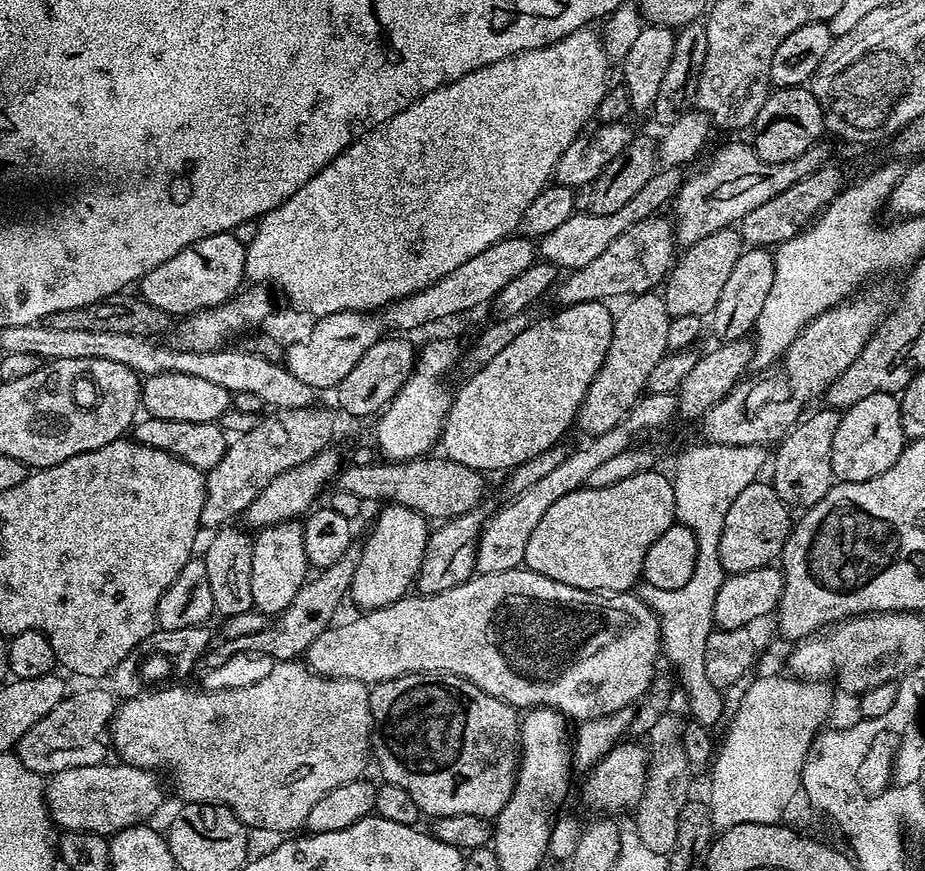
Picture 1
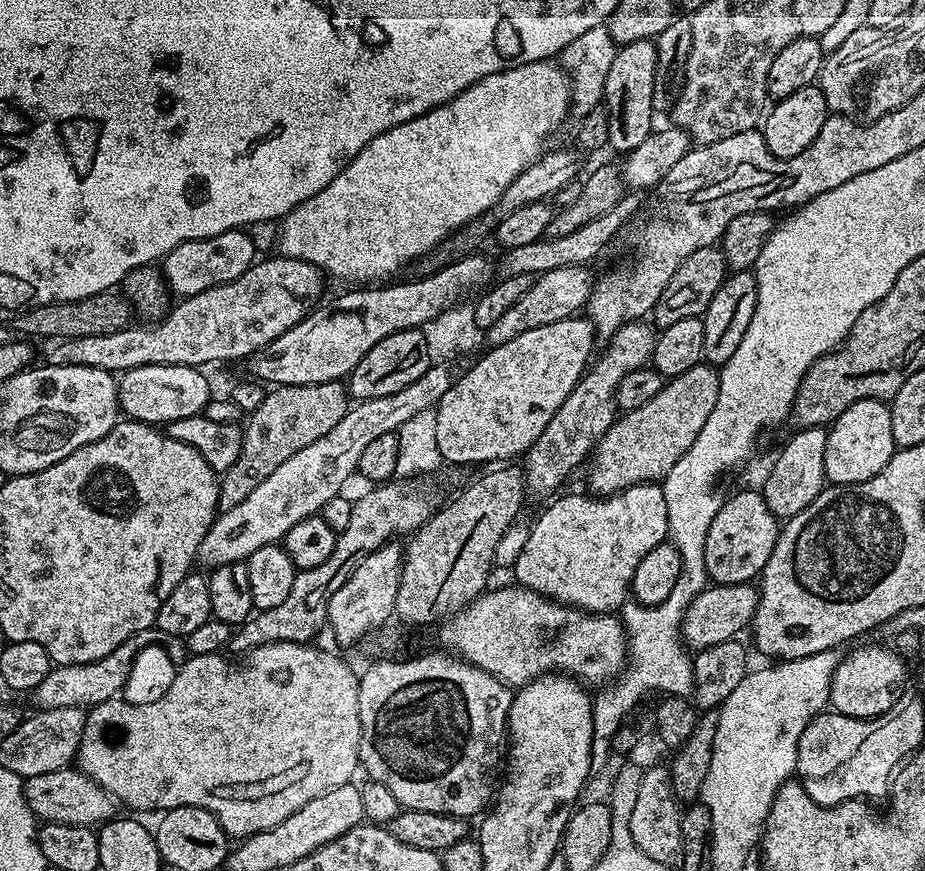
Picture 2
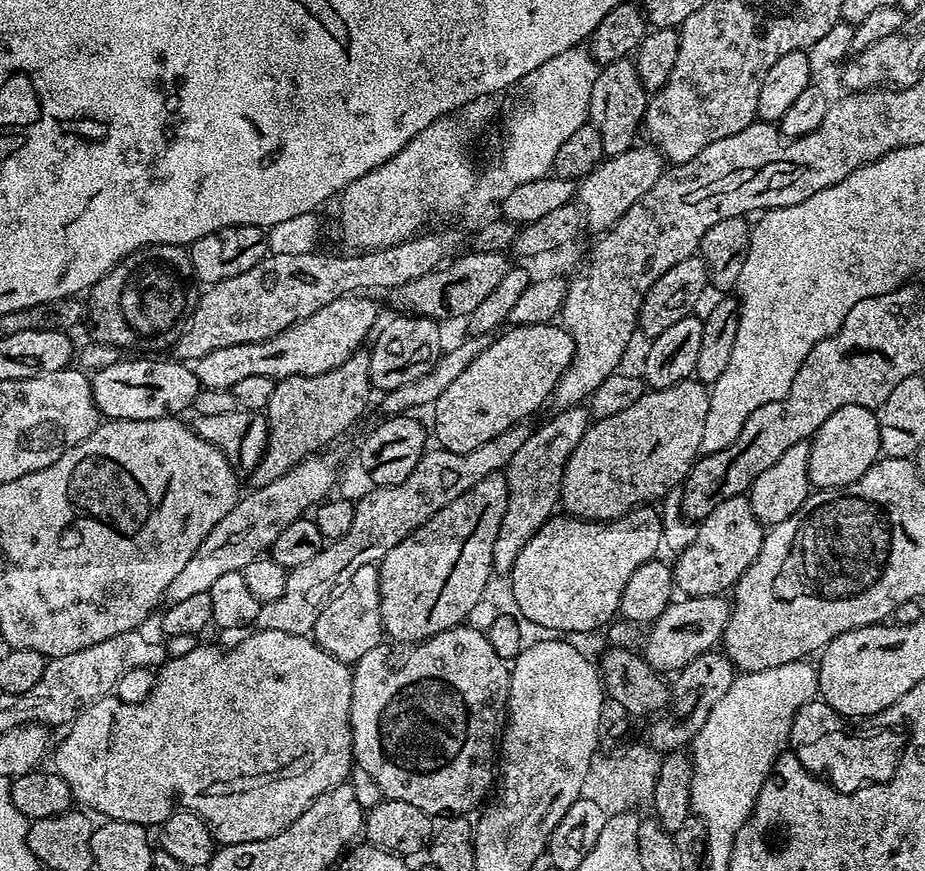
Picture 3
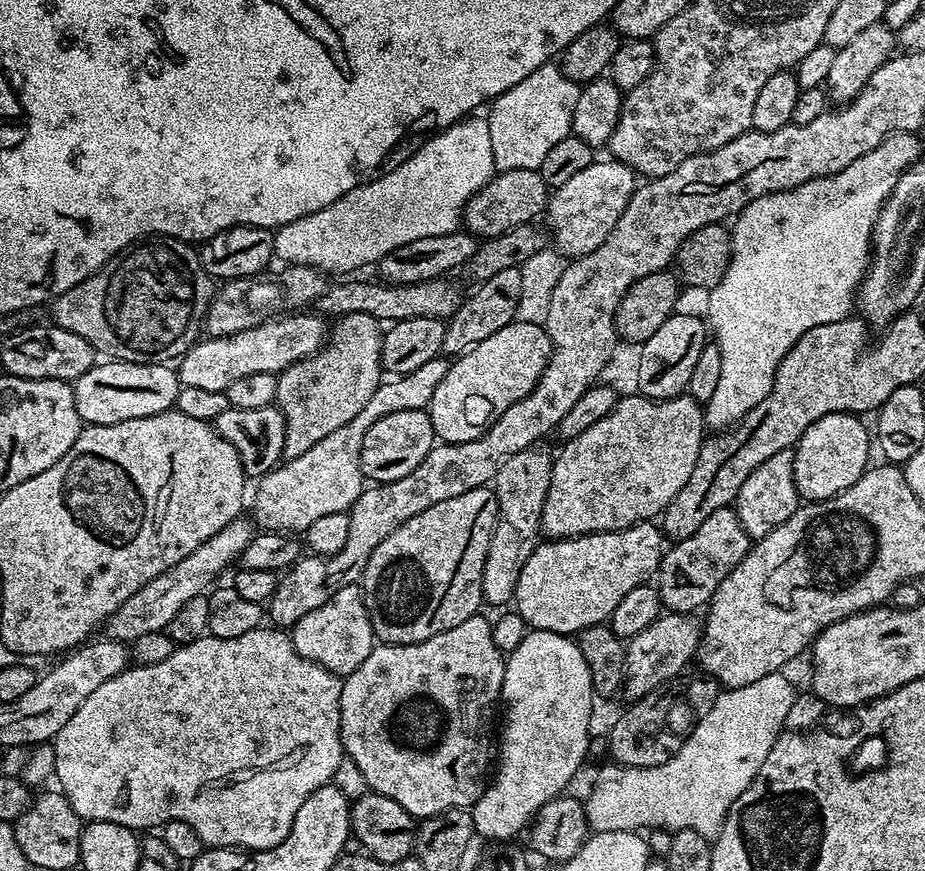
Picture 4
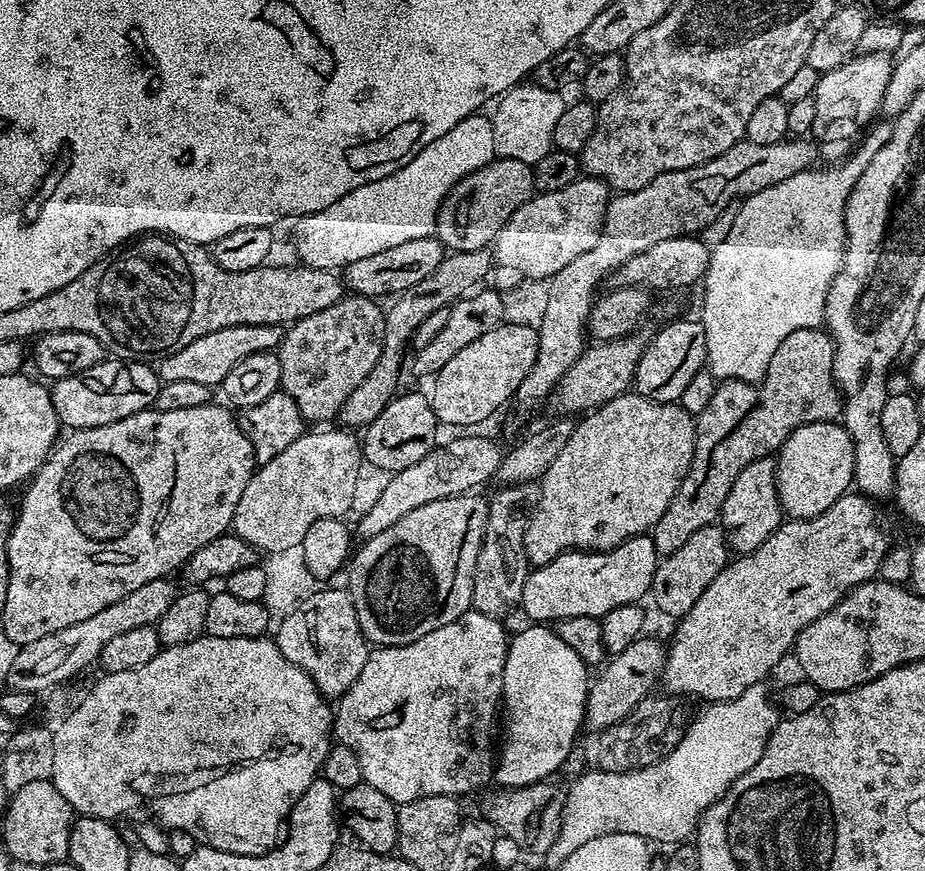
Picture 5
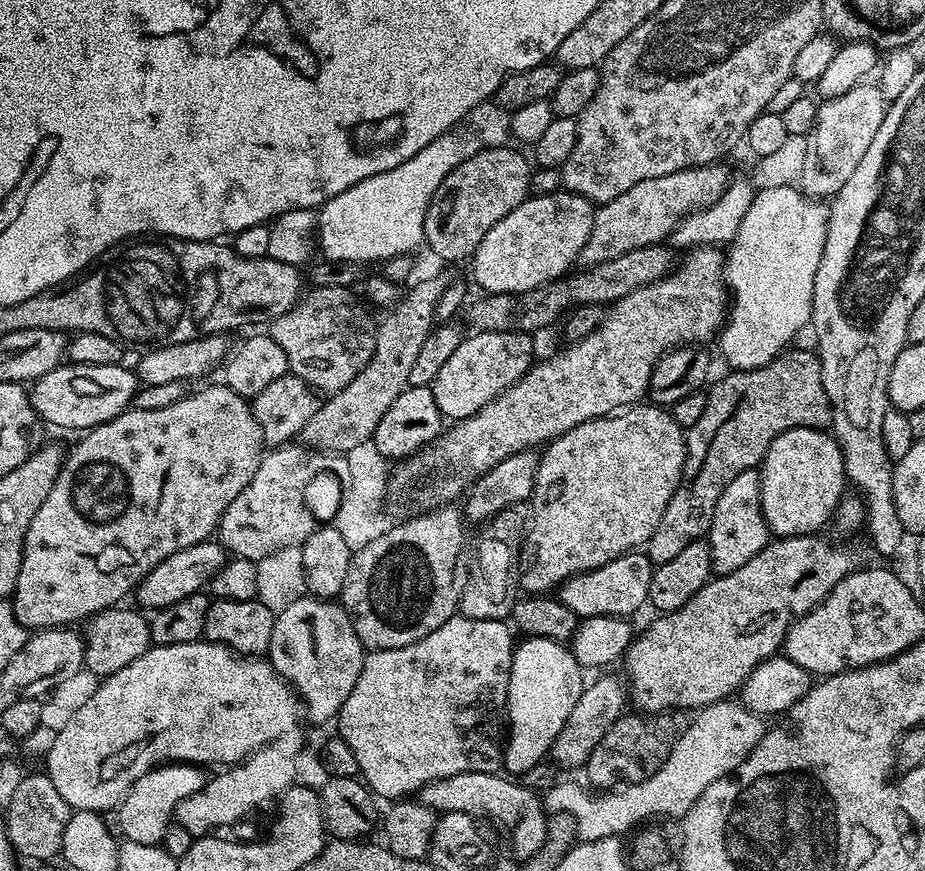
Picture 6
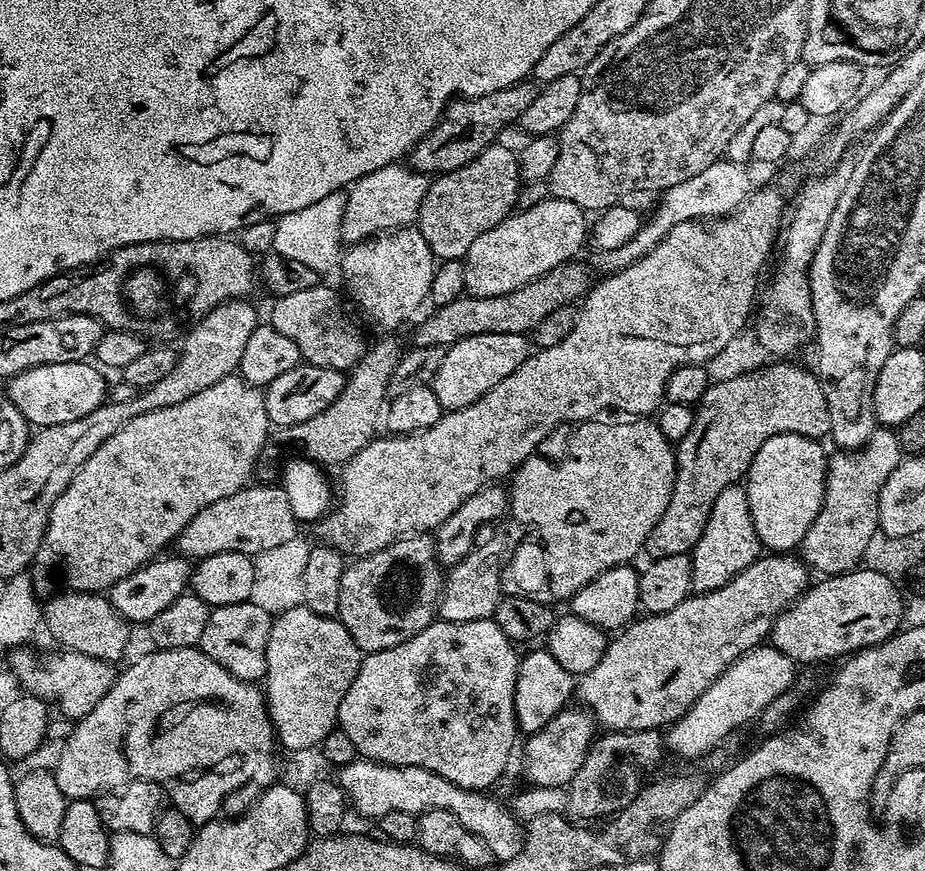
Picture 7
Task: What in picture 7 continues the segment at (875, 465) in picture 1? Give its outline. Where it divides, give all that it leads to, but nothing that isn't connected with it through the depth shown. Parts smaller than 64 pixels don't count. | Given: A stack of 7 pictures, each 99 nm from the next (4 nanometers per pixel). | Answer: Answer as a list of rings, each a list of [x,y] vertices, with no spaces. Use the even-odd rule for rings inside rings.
[[[778,434],[774,438],[766,438],[754,454],[754,462],[750,462],[748,475],[742,487],[746,490],[746,498],[750,502],[750,518],[754,522],[754,530],[758,530],[761,545],[772,554],[788,554],[799,549],[802,538],[806,538],[806,530],[818,518],[818,510],[822,510],[822,498],[826,486],[829,453],[819,439],[802,434]]]

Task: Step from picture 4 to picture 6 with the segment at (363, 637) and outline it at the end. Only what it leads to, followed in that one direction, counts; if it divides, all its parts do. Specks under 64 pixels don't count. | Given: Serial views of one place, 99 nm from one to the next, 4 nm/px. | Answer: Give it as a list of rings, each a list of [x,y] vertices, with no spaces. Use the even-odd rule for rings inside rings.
[[[305,594],[286,610],[275,613],[275,618],[267,659],[277,674],[295,688],[311,723],[335,721],[346,698],[350,698],[350,690],[354,690],[354,682],[358,682],[358,674],[362,674],[366,655],[347,610],[335,599],[321,600]]]

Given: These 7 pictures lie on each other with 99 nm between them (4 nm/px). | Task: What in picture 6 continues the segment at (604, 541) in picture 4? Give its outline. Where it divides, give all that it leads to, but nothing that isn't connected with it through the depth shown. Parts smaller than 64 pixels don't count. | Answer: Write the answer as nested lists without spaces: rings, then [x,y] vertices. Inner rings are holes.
[[[633,550],[606,562],[589,572],[579,572],[565,580],[558,588],[558,599],[566,604],[580,618],[586,616],[622,616],[632,615],[648,604],[648,591],[653,570],[652,559],[647,551]]]

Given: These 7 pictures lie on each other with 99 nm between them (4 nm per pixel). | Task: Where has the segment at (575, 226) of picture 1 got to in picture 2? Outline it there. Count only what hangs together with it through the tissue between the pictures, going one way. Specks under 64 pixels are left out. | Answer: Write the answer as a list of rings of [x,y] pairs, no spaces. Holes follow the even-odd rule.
[[[625,191],[624,197],[614,206],[614,210],[606,210],[606,214],[601,214],[594,218],[594,222],[586,222],[578,230],[571,231],[570,234],[561,236],[548,236],[543,240],[529,242],[527,246],[514,246],[503,253],[500,264],[498,260],[498,272],[501,277],[517,276],[518,274],[530,274],[532,277],[541,276],[543,272],[550,270],[562,270],[562,266],[588,266],[593,262],[595,256],[600,256],[604,252],[604,247],[615,238],[616,232],[625,231],[626,225],[632,217],[640,211],[642,196],[639,191]]]

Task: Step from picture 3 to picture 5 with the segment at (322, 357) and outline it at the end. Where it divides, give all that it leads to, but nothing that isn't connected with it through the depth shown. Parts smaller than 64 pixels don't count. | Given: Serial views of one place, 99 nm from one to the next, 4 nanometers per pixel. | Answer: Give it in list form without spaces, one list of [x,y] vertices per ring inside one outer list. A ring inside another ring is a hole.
[[[239,324],[226,326],[222,330],[214,330],[214,334],[202,334],[190,342],[190,346],[182,346],[178,354],[170,354],[159,361],[158,375],[163,383],[177,381],[193,381],[209,386],[223,385],[226,374],[242,362],[242,358],[250,358],[250,354],[270,352],[280,347],[282,332],[274,324]]]

